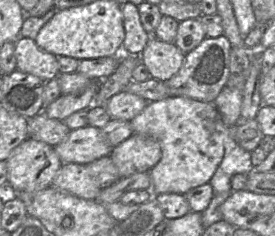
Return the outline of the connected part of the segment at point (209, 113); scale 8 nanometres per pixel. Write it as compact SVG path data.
M169 96L147 102L145 108L130 123L133 134L150 137L161 147L161 159L149 170L150 190L153 195L162 193L185 195L191 189L209 183L224 157L224 140L229 128L224 124L213 102Z

